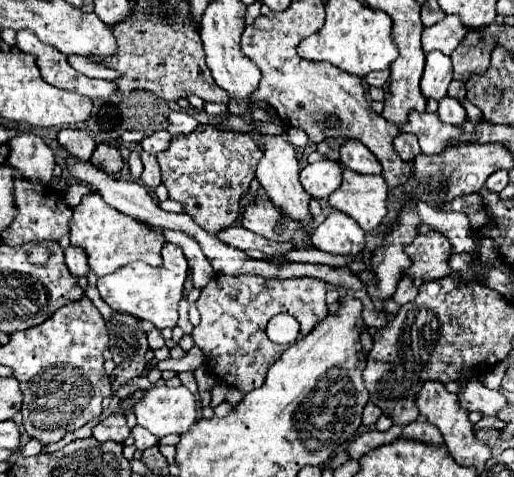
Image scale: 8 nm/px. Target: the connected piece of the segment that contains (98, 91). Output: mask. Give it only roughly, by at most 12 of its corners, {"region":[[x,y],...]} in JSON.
{"region":[[18,32],[18,48],[38,58],[42,78],[90,98],[112,96],[116,82],[78,74],[66,54]]}

